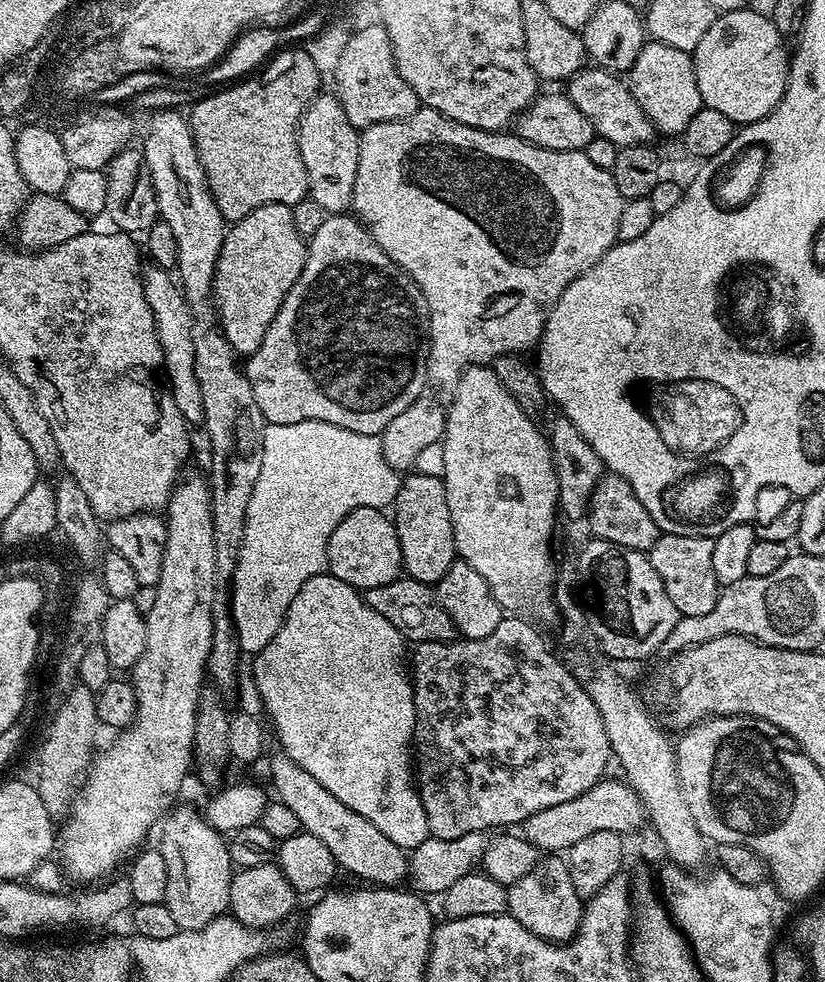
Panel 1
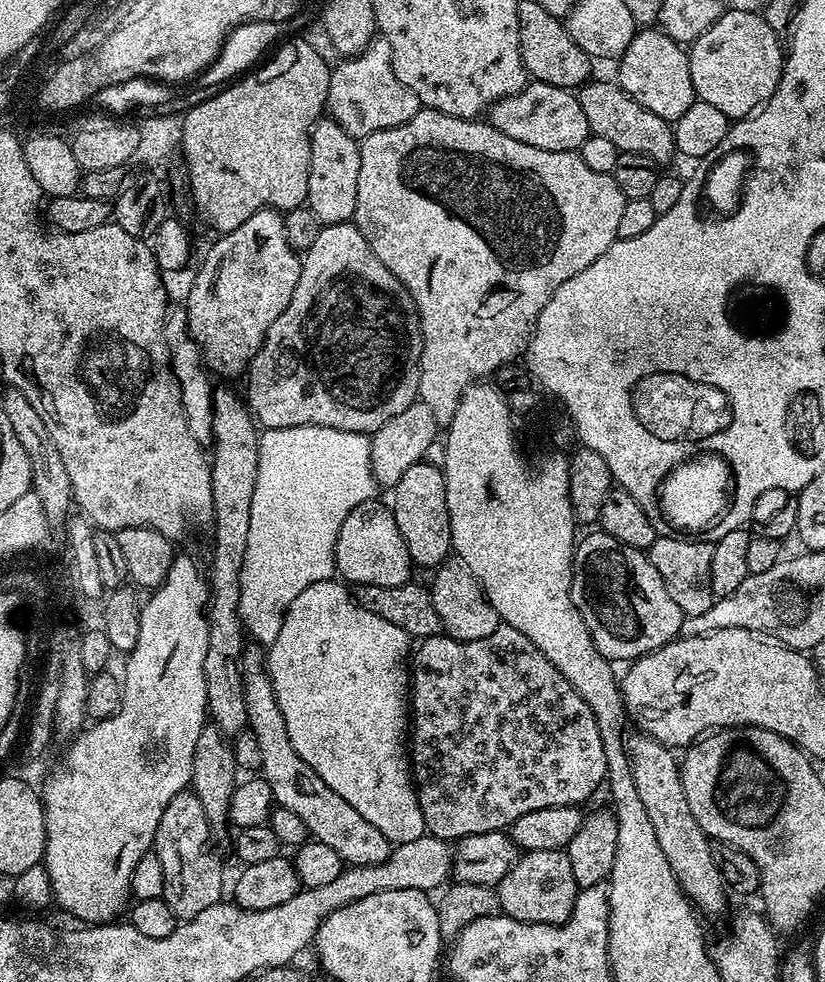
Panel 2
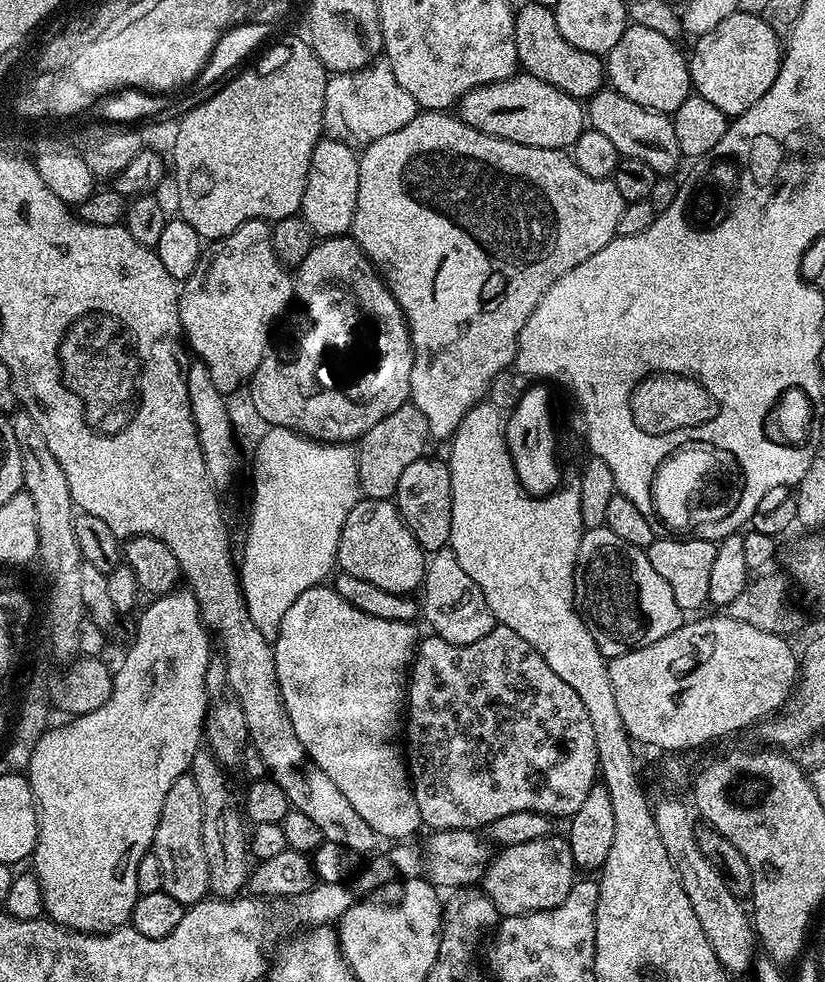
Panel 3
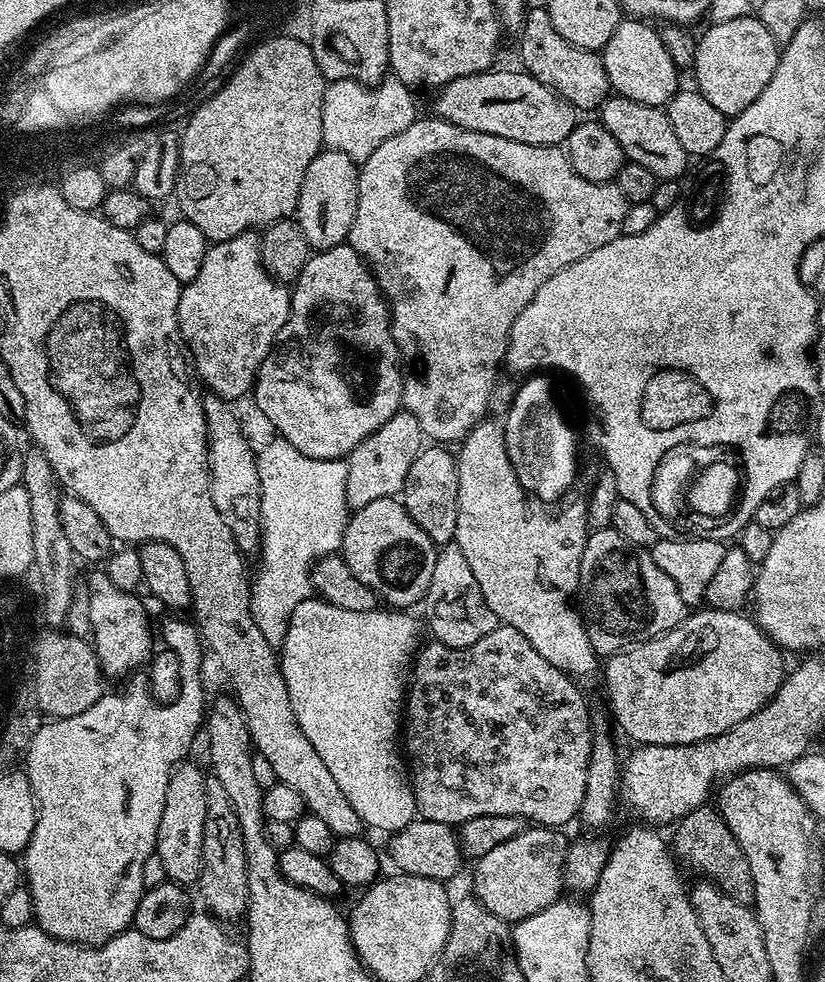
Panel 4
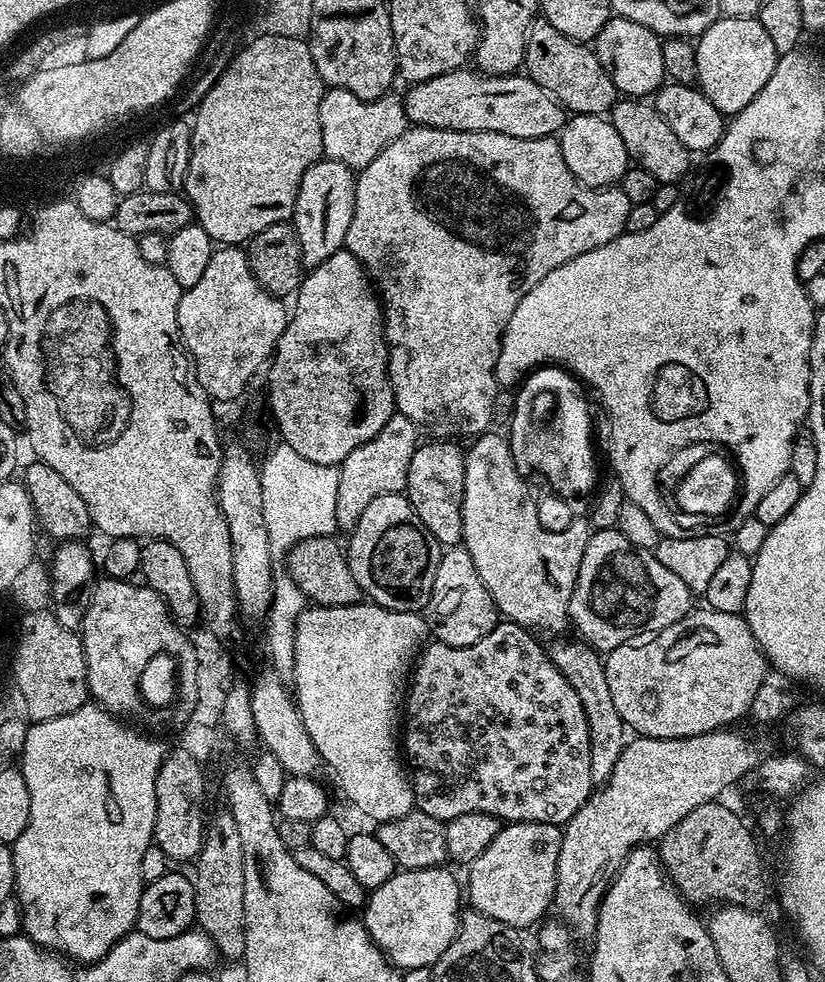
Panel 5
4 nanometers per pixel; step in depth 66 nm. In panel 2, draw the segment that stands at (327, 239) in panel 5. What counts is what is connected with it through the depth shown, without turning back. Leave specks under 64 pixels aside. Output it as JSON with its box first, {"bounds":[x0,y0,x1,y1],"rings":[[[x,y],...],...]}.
{"bounds":[307,118,360,225],"rings":[[[321,118],[312,127],[310,138],[310,174],[308,175],[307,207],[319,218],[321,225],[346,224],[356,215],[358,202],[358,170],[360,145],[338,122]]]}

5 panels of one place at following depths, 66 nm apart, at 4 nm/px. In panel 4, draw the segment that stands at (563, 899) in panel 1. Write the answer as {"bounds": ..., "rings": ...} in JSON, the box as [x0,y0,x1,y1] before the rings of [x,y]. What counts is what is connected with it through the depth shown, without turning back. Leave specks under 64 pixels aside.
{"bounds":[475,826,569,922],"rings":[[[528,826],[510,842],[502,842],[502,846],[494,846],[494,850],[479,857],[475,861],[476,899],[484,903],[490,914],[498,914],[498,918],[509,922],[530,918],[561,899],[560,891],[566,888],[564,863],[569,845],[562,833],[543,826]]]}

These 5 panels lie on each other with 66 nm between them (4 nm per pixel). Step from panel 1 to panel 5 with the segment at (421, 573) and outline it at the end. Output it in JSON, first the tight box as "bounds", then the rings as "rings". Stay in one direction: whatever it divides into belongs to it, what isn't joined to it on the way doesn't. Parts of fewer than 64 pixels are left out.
{"bounds":[406,438,466,546],"rings":[[[432,438],[429,444],[421,443],[414,450],[414,458],[410,458],[410,474],[406,495],[412,503],[412,509],[422,518],[422,526],[434,534],[441,546],[456,546],[464,539],[462,530],[462,498],[466,482],[466,455],[459,443],[448,438]]]}

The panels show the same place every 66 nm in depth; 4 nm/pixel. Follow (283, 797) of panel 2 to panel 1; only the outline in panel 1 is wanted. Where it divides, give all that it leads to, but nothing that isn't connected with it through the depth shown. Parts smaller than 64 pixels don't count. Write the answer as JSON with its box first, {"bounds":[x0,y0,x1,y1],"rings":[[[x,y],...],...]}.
{"bounds":[272,754,408,886],"rings":[[[277,754],[272,760],[272,788],[276,791],[275,799],[294,810],[301,829],[314,834],[314,838],[319,838],[330,849],[337,869],[344,871],[345,868],[350,875],[360,879],[357,881],[372,886],[396,886],[401,883],[400,879],[405,879],[408,870],[405,849],[390,842],[374,822],[366,822],[362,814],[354,814],[350,806],[338,802],[338,798],[334,798],[334,794],[330,794],[314,774],[306,774],[298,762]]]}

